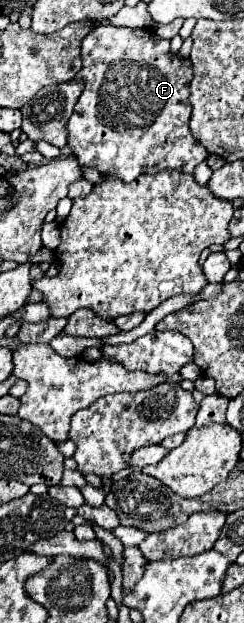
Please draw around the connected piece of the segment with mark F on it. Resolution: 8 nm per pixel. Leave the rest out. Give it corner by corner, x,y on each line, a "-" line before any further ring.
99,25
95,27
81,45
81,57
83,57
83,69
77,73
77,79
85,79
85,91
81,93
75,111
69,119
69,147
75,153
75,157
79,159
79,165
87,165
97,169
101,175
117,175
123,181
133,181
143,173
157,173
161,169
177,169
177,171
185,171
185,173
193,173
195,165
207,159
207,151
203,147
199,147
199,143
193,139
193,135
189,135
189,117
191,117
191,107
189,107
189,83
193,79
193,67
189,59
183,59
177,53
169,51
169,41
165,39
157,39
155,33
151,29
131,29
131,27
113,27
113,25

